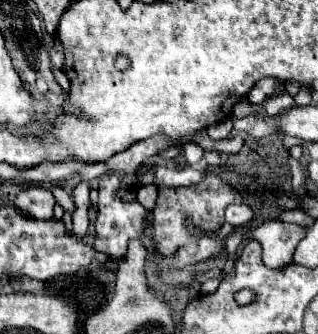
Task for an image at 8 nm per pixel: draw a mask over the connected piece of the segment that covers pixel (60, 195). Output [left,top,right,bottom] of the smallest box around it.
[52,186,74,212]

